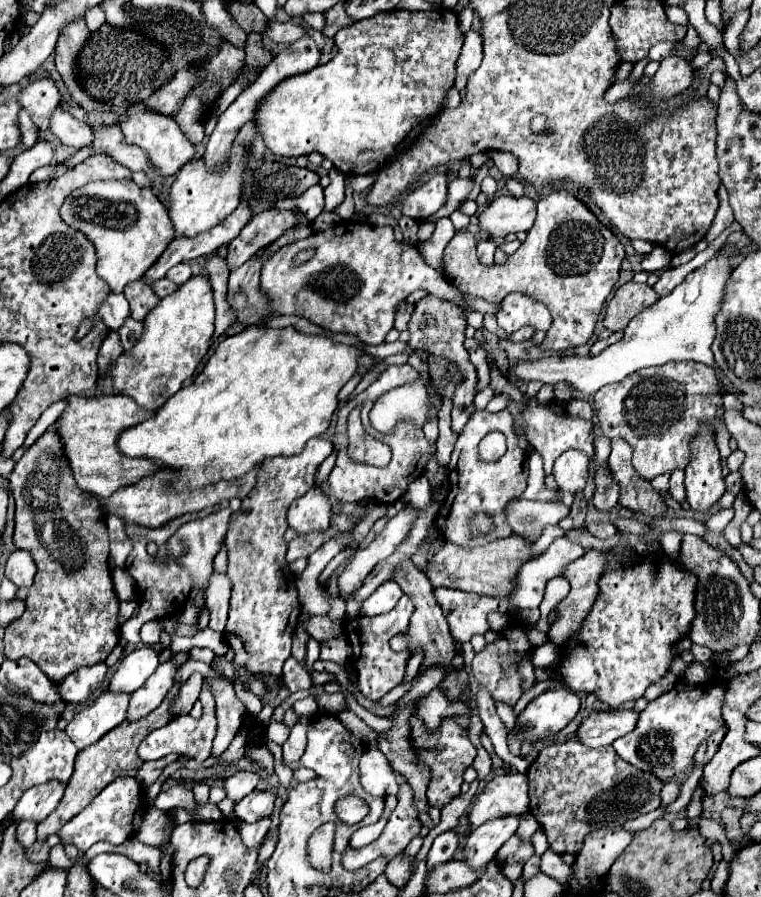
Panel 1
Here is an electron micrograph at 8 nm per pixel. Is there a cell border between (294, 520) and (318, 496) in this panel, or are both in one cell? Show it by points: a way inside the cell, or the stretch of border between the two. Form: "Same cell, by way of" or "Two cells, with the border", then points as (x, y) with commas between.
Same cell, by way of (305, 507)

